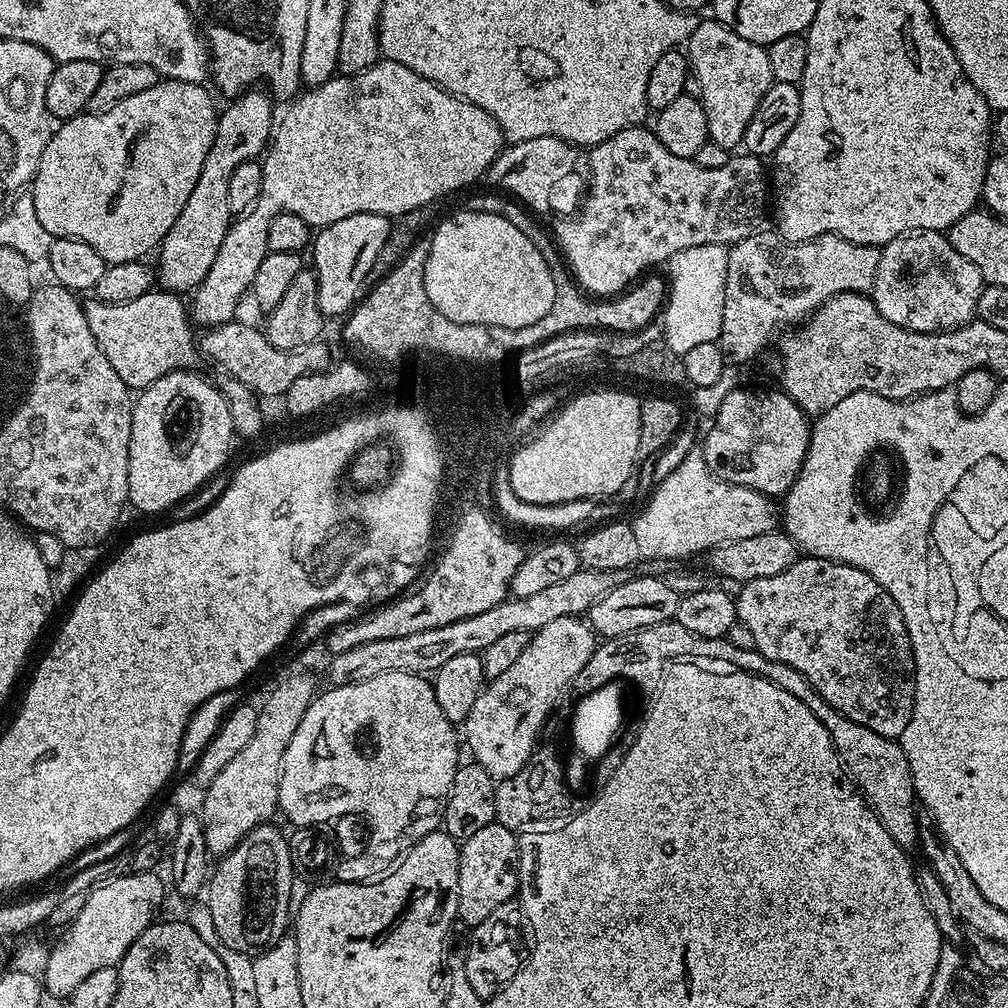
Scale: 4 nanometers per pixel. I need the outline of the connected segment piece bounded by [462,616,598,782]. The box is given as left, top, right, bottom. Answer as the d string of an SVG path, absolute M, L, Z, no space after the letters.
M579 616L557 618L531 633L526 650L518 662L498 678L487 681L474 702L474 710L464 720L462 736L468 739L471 759L480 764L493 780L499 782L518 774L537 747L536 735L544 728L556 699L571 685L578 670L590 662L598 637L587 619Z

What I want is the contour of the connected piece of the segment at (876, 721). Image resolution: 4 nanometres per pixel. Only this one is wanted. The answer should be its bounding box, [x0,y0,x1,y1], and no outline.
[735,554,916,740]

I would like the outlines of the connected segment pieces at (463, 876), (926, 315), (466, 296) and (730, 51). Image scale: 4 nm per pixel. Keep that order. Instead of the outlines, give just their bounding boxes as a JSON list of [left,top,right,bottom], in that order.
[[458,823,520,926],[872,232,982,332],[426,210,552,329],[686,19,774,150]]

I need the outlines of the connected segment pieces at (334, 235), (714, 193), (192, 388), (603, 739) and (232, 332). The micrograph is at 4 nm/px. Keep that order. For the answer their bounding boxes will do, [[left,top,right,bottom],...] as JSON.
[[310,214,393,317],[554,126,770,298],[128,370,232,512],[564,681,624,792],[198,322,332,397]]

